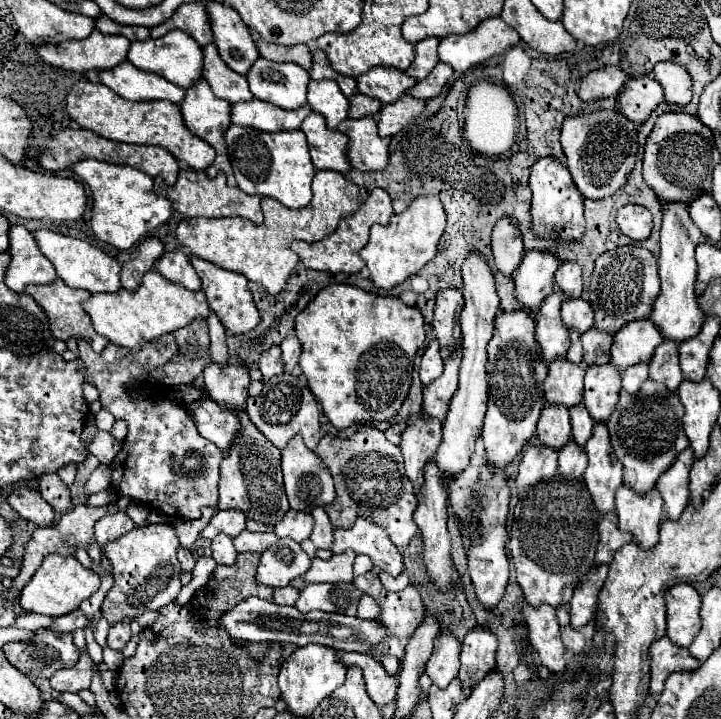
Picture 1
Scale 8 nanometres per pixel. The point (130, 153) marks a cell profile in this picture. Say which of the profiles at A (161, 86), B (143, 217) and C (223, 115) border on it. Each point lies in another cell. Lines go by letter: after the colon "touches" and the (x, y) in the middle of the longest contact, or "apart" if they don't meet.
A: apart
B: touches (114, 163)
C: apart

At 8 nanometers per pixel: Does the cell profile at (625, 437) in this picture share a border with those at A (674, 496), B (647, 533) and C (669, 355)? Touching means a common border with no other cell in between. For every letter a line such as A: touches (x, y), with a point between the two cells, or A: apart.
A: touches (671, 465)
B: touches (637, 492)
C: touches (662, 385)

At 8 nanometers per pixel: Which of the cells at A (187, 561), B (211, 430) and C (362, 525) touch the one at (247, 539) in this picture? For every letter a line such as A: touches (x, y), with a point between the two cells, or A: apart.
A: apart
B: apart
C: apart

